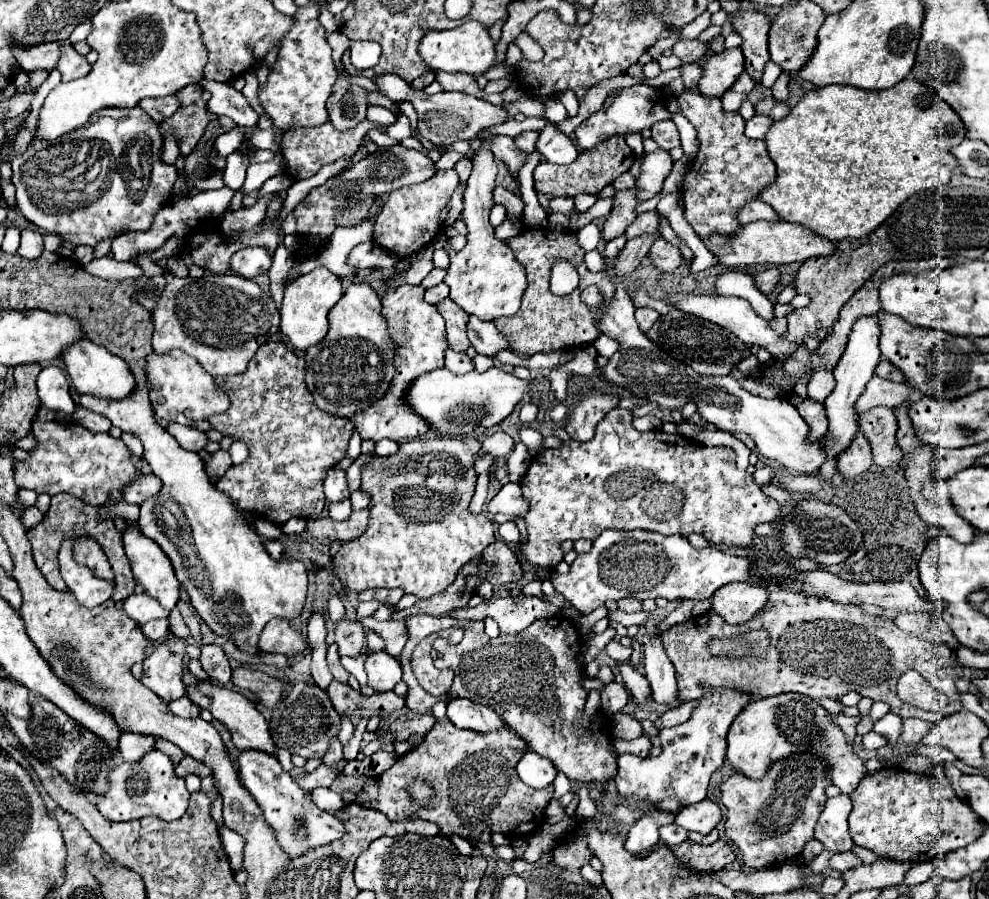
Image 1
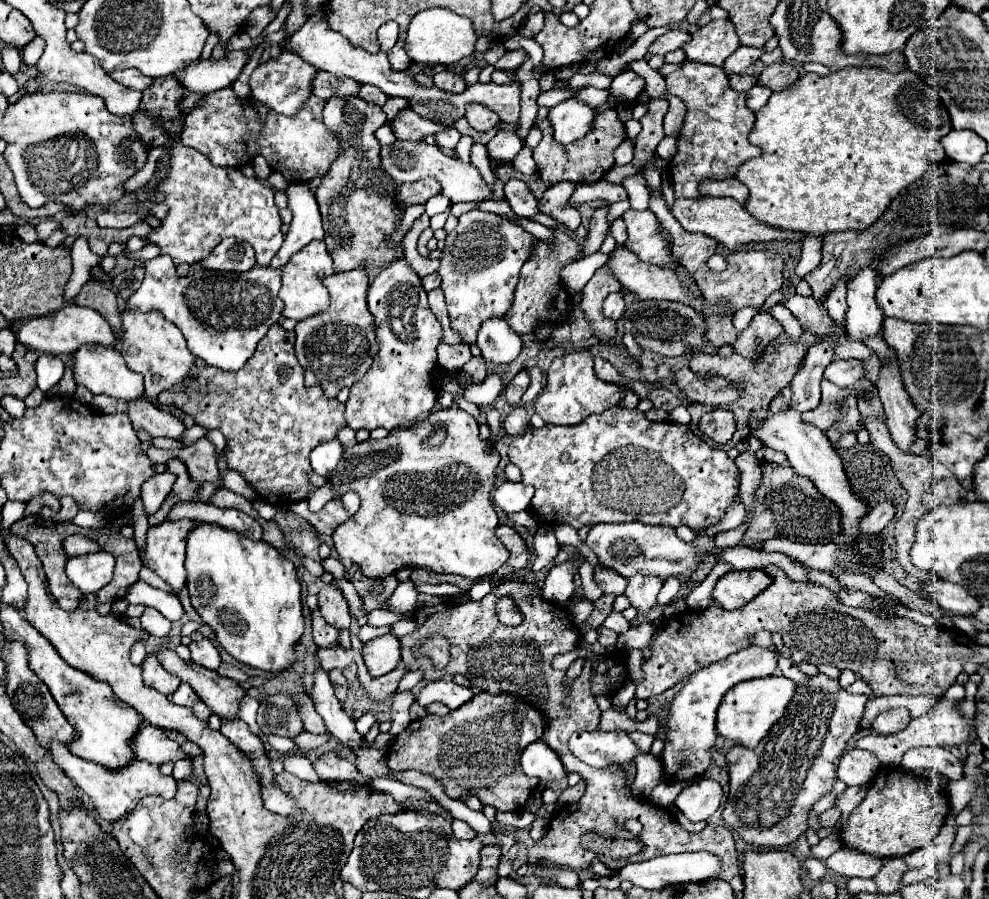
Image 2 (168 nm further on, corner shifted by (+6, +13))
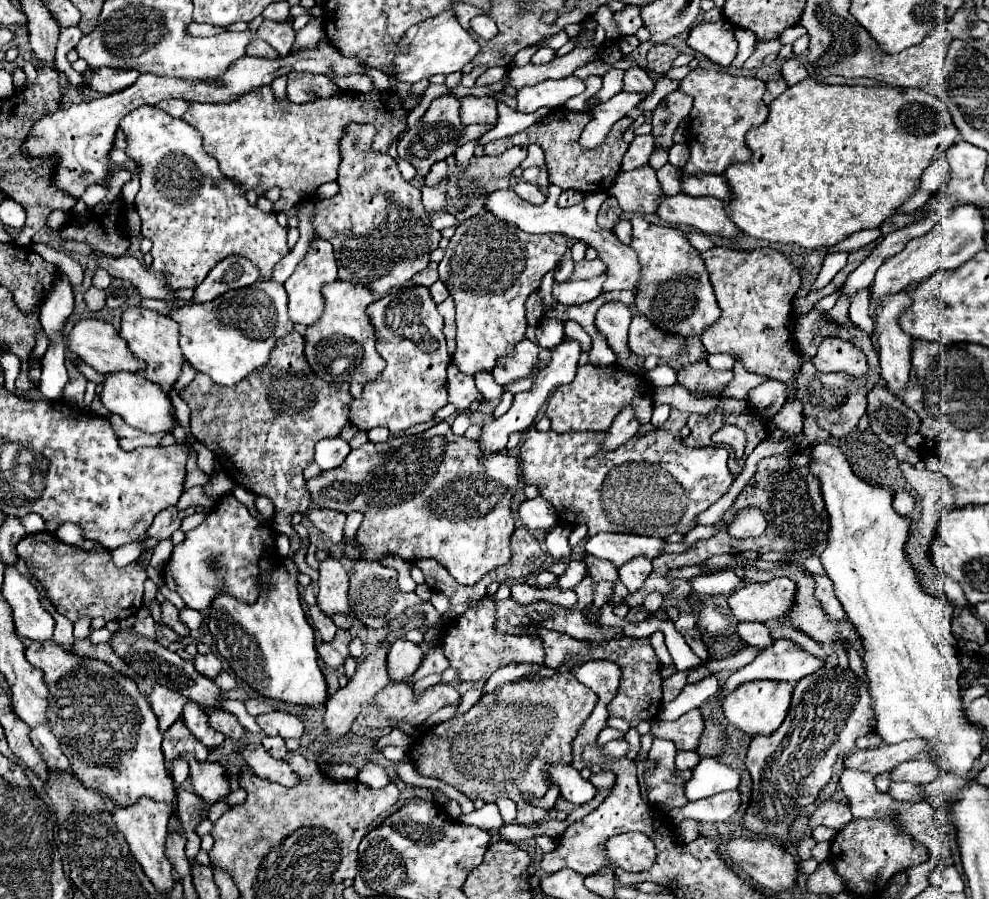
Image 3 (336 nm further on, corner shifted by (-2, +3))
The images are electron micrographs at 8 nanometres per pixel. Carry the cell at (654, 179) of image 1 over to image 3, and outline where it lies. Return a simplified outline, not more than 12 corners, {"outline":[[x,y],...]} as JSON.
{"outline":[[690,232],[688,240],[700,252],[715,246],[709,236]]}

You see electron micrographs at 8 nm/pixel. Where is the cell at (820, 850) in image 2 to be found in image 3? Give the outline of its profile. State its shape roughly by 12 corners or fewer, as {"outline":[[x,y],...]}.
{"outline":[[812,836],[798,840],[800,860],[810,859],[816,841]]}

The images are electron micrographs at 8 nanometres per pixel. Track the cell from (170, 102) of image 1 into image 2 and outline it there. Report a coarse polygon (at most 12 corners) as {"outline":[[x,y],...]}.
{"outline":[[138,70],[110,74],[126,88],[144,92],[154,80]]}

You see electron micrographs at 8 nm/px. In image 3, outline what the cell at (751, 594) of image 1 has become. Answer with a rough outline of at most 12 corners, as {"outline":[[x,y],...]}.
{"outline":[[750,582],[728,604],[740,622],[776,624],[796,582]]}

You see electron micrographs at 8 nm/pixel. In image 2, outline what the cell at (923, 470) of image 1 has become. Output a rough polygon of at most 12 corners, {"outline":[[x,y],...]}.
{"outline":[[898,362],[884,366],[878,392],[892,440],[912,452],[920,410]]}

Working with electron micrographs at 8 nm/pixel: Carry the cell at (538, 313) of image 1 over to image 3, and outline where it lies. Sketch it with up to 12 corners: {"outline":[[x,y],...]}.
{"outline":[[538,292],[526,300],[526,318],[536,326],[542,318],[542,298]]}

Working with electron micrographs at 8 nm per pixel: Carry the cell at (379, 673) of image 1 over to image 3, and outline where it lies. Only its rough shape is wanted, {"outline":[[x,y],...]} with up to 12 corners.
{"outline":[[396,640],[388,652],[388,676],[408,680],[424,660],[418,644]]}

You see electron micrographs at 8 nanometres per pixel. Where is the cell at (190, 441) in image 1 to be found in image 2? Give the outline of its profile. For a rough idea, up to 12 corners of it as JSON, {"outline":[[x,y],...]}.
{"outline":[[148,400],[130,404],[136,430],[152,438],[180,440],[186,426],[180,418]]}

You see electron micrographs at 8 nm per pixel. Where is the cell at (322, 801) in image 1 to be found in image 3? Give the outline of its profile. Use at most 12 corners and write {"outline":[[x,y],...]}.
{"outline":[[242,744],[238,754],[252,772],[282,786],[298,776],[286,760],[272,758],[262,744]]}

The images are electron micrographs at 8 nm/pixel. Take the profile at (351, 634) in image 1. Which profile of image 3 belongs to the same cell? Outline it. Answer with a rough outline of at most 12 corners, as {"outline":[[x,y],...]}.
{"outline":[[328,556],[318,566],[318,606],[348,614],[348,574]]}

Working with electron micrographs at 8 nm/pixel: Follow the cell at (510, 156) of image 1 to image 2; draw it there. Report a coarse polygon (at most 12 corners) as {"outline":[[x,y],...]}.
{"outline":[[468,104],[466,120],[478,132],[500,124],[498,114]]}

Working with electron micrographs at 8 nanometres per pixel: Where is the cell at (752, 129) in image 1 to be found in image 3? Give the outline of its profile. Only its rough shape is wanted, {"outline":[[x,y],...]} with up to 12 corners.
{"outline":[[772,80],[766,86],[764,102],[770,104],[786,88],[786,80]]}

